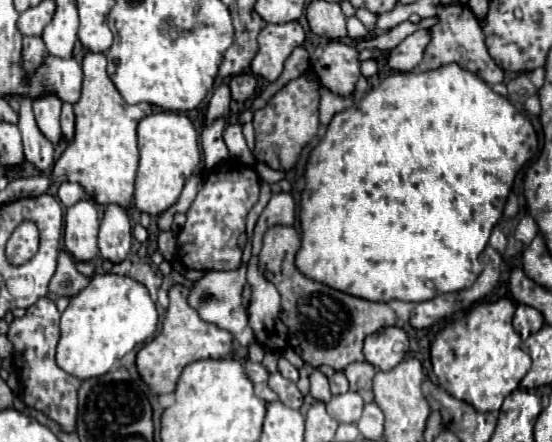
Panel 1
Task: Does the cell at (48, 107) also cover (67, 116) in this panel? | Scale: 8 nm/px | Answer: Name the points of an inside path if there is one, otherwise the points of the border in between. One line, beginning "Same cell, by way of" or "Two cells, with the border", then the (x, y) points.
Two cells, with the border (62, 103), (60, 125), (61, 132), (64, 136), (64, 142)

